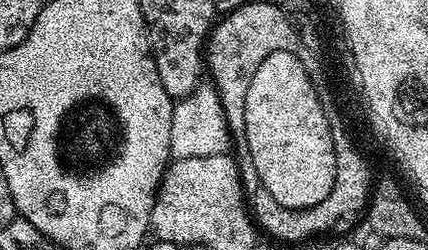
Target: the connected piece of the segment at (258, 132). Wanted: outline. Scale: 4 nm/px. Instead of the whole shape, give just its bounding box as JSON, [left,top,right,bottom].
[246,48,337,210]

